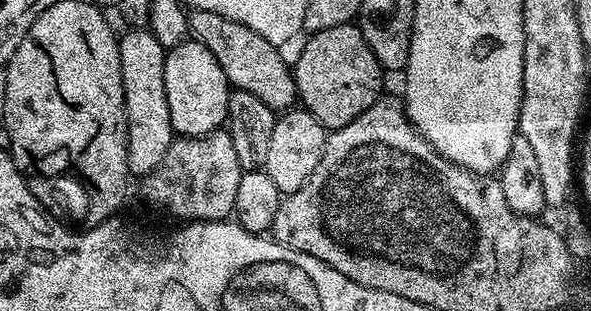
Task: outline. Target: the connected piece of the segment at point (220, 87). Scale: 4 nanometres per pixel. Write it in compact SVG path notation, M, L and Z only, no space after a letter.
M188 40L170 47L165 56L165 100L169 100L169 120L172 131L181 138L200 138L220 129L227 121L227 101L232 87L227 81L217 56L205 48L205 44Z

